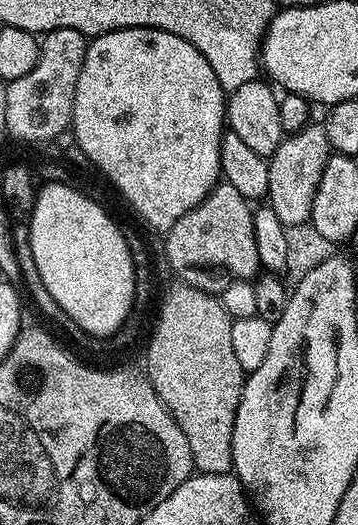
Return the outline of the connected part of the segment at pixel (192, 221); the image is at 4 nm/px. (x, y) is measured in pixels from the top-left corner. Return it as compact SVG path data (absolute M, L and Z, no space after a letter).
M218 181L213 191L191 212L167 231L165 258L180 281L200 290L220 292L230 280L253 280L262 269L259 252L255 252L254 207L230 182Z

